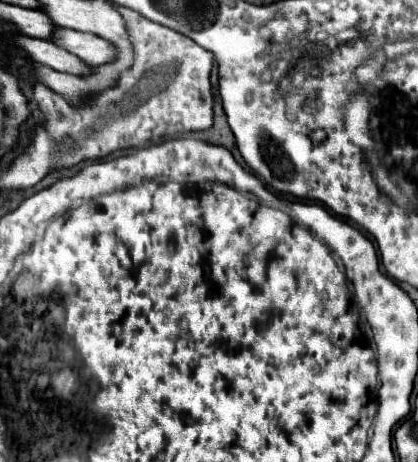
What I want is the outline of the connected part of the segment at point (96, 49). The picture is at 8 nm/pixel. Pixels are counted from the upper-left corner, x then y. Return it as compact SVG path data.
M55 27L51 41L67 49L69 53L77 55L79 59L83 59L87 65L103 65L115 59L113 45L105 43L101 37L91 35L91 33L81 33L67 27L61 27L61 29Z

